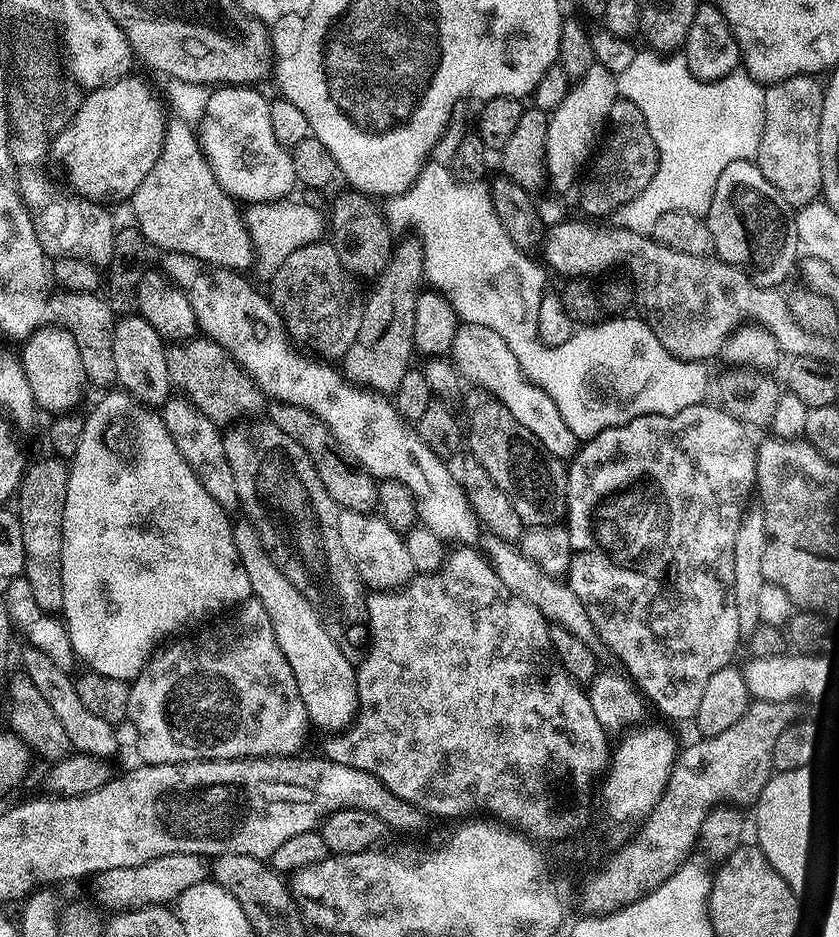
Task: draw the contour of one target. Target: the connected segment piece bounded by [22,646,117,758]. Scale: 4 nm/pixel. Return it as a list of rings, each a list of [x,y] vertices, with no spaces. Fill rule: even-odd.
[[[31,646],[25,649],[23,675],[28,676],[30,682],[34,682],[38,694],[42,694],[46,702],[50,702],[50,710],[58,714],[58,722],[62,722],[62,730],[66,738],[70,738],[73,749],[91,756],[111,758],[116,752],[117,729],[98,718],[98,714],[90,714],[90,710],[82,706],[82,698],[78,698],[78,690],[69,673],[58,670],[58,666],[54,666],[54,662],[50,662],[50,658],[46,658],[46,654],[42,654],[38,649]]]

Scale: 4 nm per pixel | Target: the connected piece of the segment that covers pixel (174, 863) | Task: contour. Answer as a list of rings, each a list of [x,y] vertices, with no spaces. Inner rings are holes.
[[[175,852],[142,862],[142,866],[118,866],[114,870],[98,872],[90,880],[91,899],[101,909],[109,908],[112,914],[131,912],[133,908],[171,905],[183,892],[190,890],[190,886],[198,886],[198,882],[206,878],[206,864],[200,860],[203,859],[195,852]]]

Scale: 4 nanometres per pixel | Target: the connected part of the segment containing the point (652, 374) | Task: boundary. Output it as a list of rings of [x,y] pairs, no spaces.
[[[425,163],[420,177],[401,196],[390,196],[383,201],[384,218],[389,225],[413,224],[420,231],[418,239],[424,251],[424,280],[448,299],[461,321],[486,326],[494,330],[494,334],[502,334],[528,380],[554,398],[558,414],[562,414],[566,426],[574,430],[577,441],[590,440],[602,430],[622,426],[639,416],[673,416],[678,410],[705,403],[707,396],[704,395],[710,392],[710,376],[708,380],[708,372],[704,369],[707,367],[694,360],[679,360],[670,354],[643,319],[604,318],[577,327],[572,337],[560,346],[542,343],[536,336],[539,306],[534,302],[542,292],[536,281],[541,265],[536,265],[529,253],[510,242],[492,205],[492,196],[484,196],[480,188],[456,188],[457,177],[452,172],[451,167]]]

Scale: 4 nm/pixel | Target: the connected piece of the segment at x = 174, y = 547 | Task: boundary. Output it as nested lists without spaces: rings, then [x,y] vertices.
[[[112,390],[104,396],[92,408],[89,416],[83,417],[84,429],[82,430],[82,442],[78,442],[78,454],[74,454],[70,458],[70,467],[68,469],[68,481],[66,482],[66,502],[64,503],[64,513],[62,514],[62,554],[60,555],[60,569],[62,570],[62,598],[64,606],[62,609],[62,619],[68,629],[68,637],[72,643],[72,649],[76,652],[77,657],[81,661],[85,660],[87,667],[91,671],[98,674],[106,674],[106,678],[118,678],[119,680],[133,681],[139,676],[142,669],[148,665],[148,661],[152,659],[157,651],[156,643],[163,636],[168,636],[171,632],[176,632],[179,628],[187,626],[191,620],[200,620],[203,616],[208,616],[211,612],[220,612],[223,608],[231,609],[233,606],[239,606],[245,600],[252,596],[252,587],[250,586],[250,578],[246,578],[246,570],[242,566],[242,562],[238,558],[238,550],[234,546],[234,538],[232,537],[233,521],[230,519],[229,513],[224,511],[222,506],[218,506],[218,502],[214,502],[214,498],[210,498],[210,494],[206,494],[206,486],[202,486],[202,482],[198,482],[198,478],[194,474],[192,467],[182,458],[182,454],[178,450],[178,446],[174,446],[174,438],[170,438],[170,430],[166,430],[163,415],[156,416],[151,407],[145,406],[136,400],[133,396],[128,395],[123,390]]]

